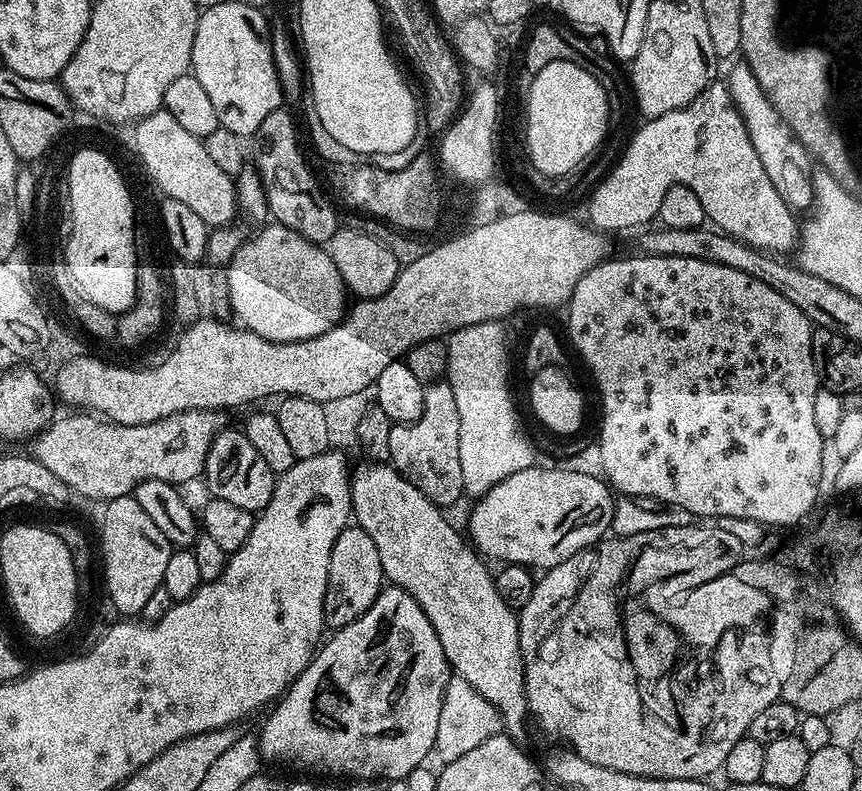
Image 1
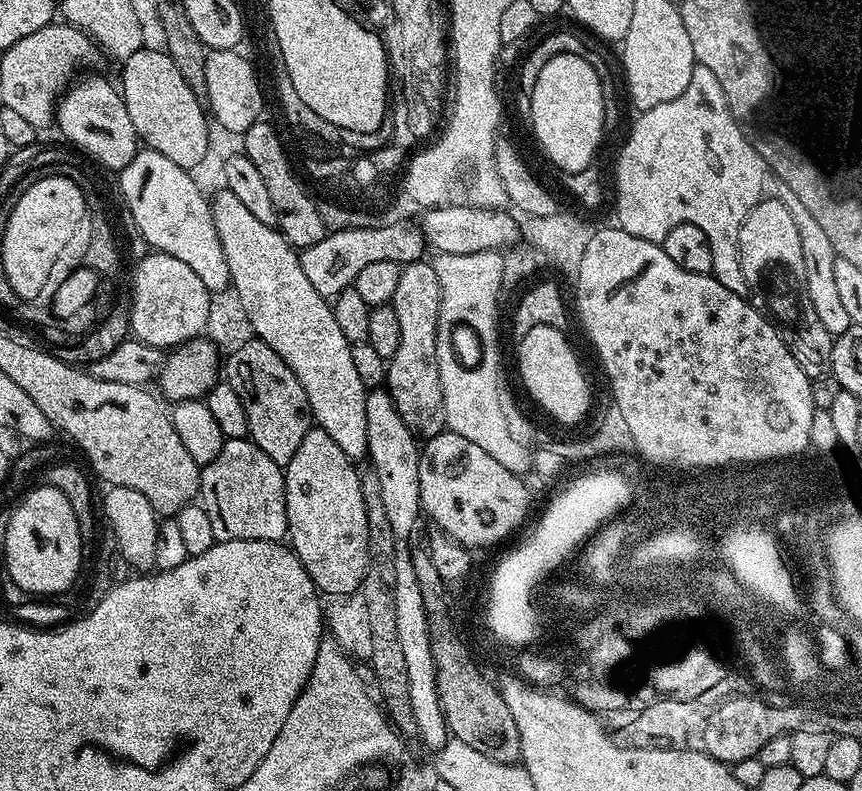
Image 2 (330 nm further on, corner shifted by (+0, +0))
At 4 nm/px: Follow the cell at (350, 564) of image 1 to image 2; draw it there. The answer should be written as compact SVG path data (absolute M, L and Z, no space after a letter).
M315 426L302 438L298 454L284 468L287 539L325 597L355 592L367 570L365 485L360 484L356 468L352 459L342 454L338 442Z

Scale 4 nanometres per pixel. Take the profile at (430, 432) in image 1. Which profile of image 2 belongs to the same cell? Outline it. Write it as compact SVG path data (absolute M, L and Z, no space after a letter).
M422 259L401 267L398 287L391 306L394 314L398 314L402 342L398 344L398 354L394 354L394 358L388 361L386 388L392 393L398 412L402 414L410 430L420 438L437 436L446 428L444 395L436 357L436 340L442 336L441 302L442 286L438 282L435 263Z

